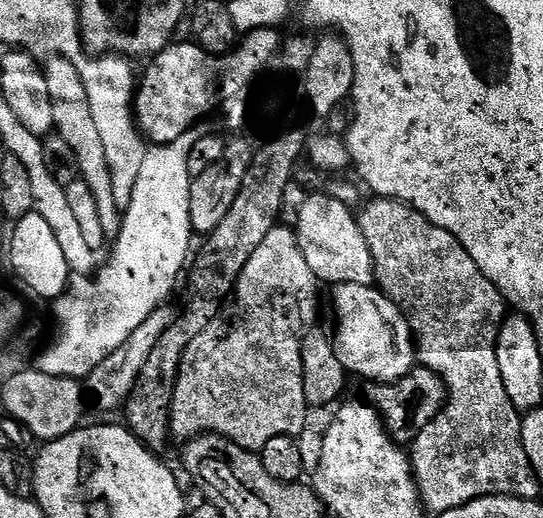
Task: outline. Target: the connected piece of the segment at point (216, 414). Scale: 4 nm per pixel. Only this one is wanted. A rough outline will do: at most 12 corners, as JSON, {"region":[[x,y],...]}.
{"region":[[294,227],[269,230],[227,325],[184,354],[186,435],[262,450],[309,413],[318,287]]}

